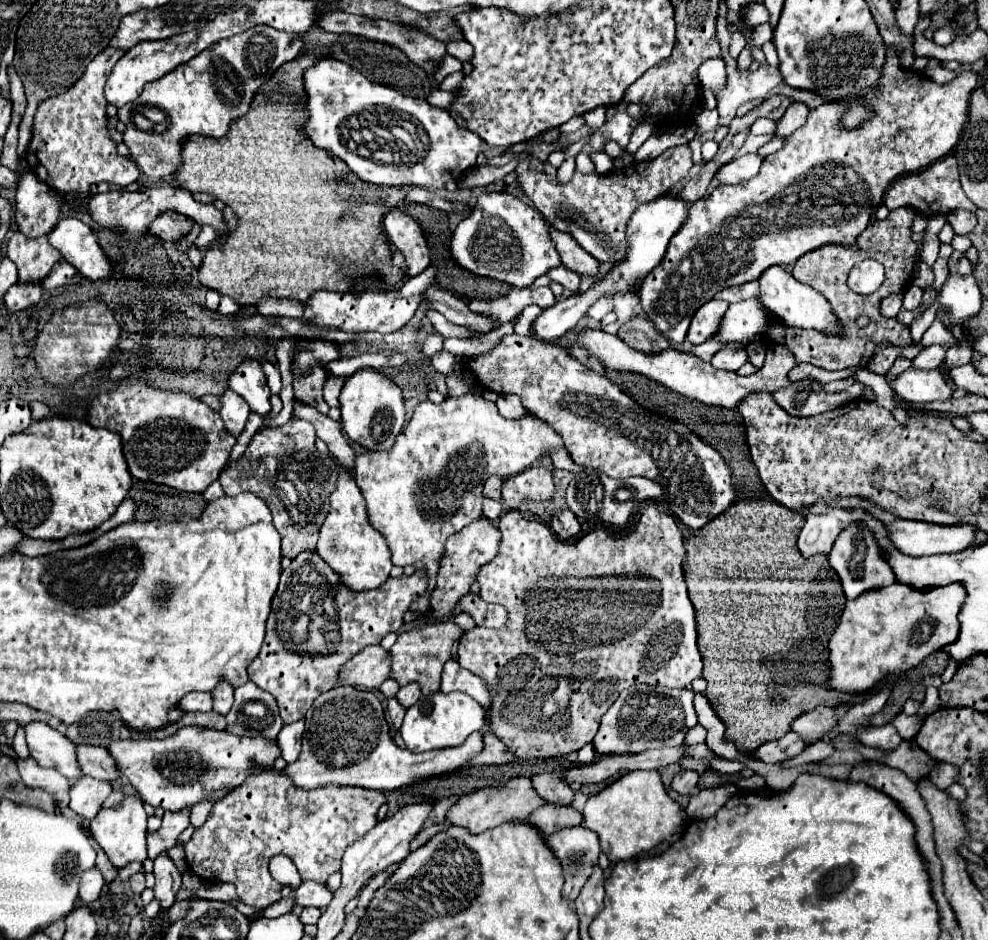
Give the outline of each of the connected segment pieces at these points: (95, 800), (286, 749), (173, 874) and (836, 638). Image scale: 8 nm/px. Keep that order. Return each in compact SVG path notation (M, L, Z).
M81 777L77 779L77 783L71 787L71 801L69 807L79 813L85 819L93 819L103 801L109 797L109 793L113 791L111 783L103 783L101 779L91 779L91 777Z
M299 719L297 723L285 725L279 731L279 747L281 747L281 755L287 763L293 763L299 757L303 727L305 727L305 719Z
M165 853L155 857L155 897L161 901L161 911L169 909L175 901L175 893L181 889L181 873L173 859Z
M893 583L847 601L841 621L831 635L831 687L849 693L873 689L881 679L919 665L927 655L959 637L959 611L967 591L963 583L947 587L915 589Z

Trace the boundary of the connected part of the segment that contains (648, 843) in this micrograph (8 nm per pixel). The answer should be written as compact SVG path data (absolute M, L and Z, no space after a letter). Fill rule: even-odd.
M629 771L587 799L583 819L583 825L599 835L601 851L607 853L611 861L621 861L653 849L671 835L681 835L681 825L687 821L687 815L669 797L657 771Z

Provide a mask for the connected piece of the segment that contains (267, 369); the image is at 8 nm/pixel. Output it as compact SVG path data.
M262 359L260 366L267 377L267 385L269 385L271 394L279 394L282 382L279 369L275 365L271 365L267 360Z

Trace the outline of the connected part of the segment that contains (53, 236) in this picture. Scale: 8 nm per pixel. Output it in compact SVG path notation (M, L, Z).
M75 217L61 219L47 235L51 245L87 279L97 281L109 277L111 265L101 251L95 233Z

